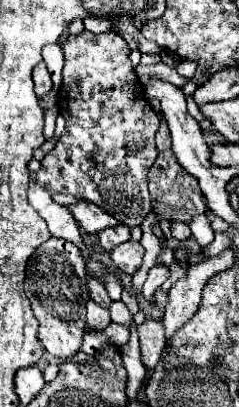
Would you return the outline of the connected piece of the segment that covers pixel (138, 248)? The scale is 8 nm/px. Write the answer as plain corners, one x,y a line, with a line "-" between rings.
125,241
111,251
111,259
123,273
133,277
143,263
143,253
145,253
145,249
143,249
141,243

